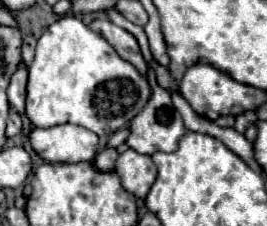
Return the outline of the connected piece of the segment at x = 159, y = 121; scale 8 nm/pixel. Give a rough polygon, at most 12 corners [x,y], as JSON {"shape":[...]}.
{"shape":[[152,71],[152,97],[130,123],[128,145],[172,153],[186,133]]}

